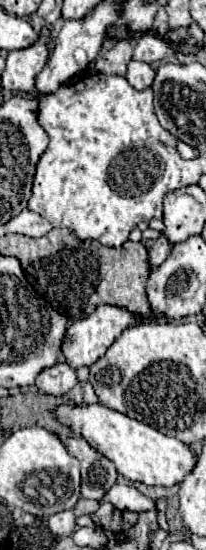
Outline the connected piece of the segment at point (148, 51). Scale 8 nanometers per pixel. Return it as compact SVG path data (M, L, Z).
M144 33L142 37L138 37L138 43L134 47L134 61L144 61L144 63L154 63L164 59L168 53L168 43L154 35L154 33Z

